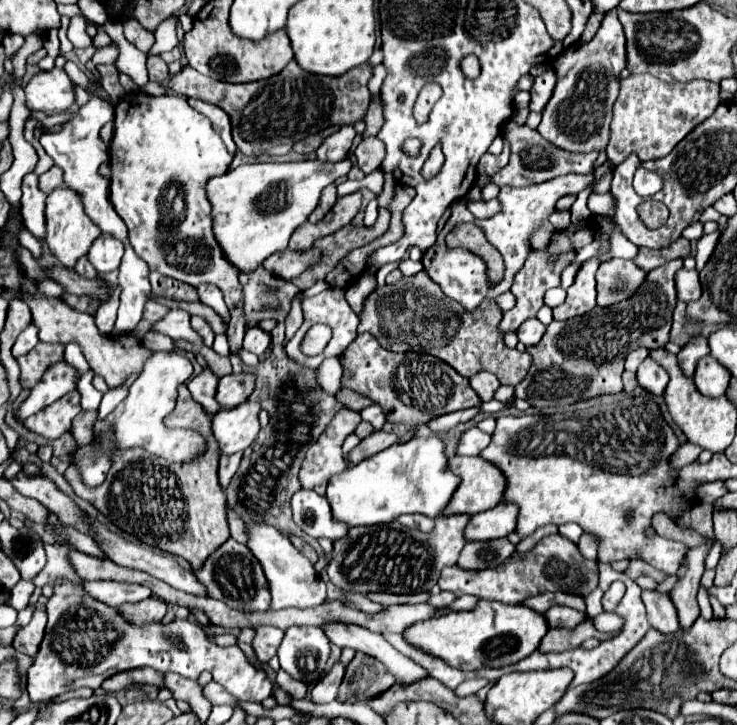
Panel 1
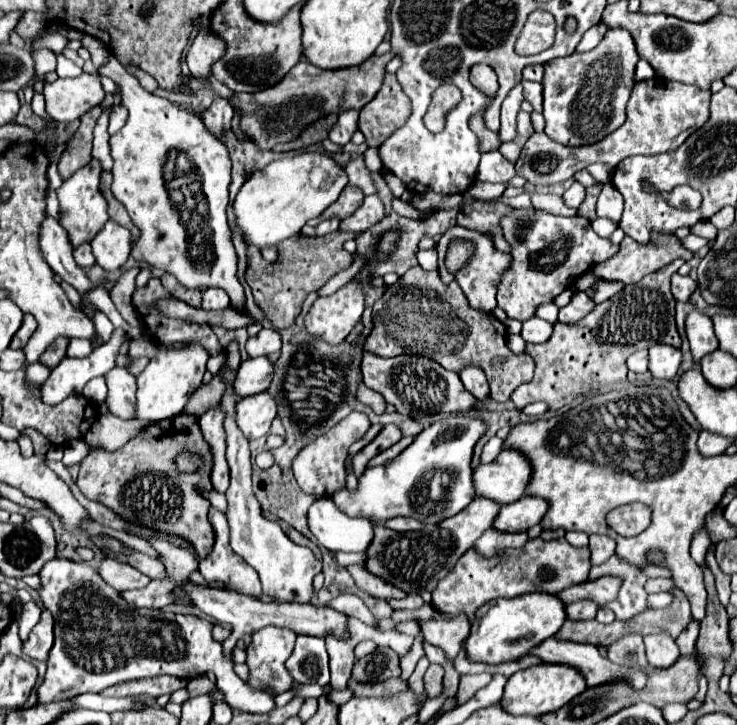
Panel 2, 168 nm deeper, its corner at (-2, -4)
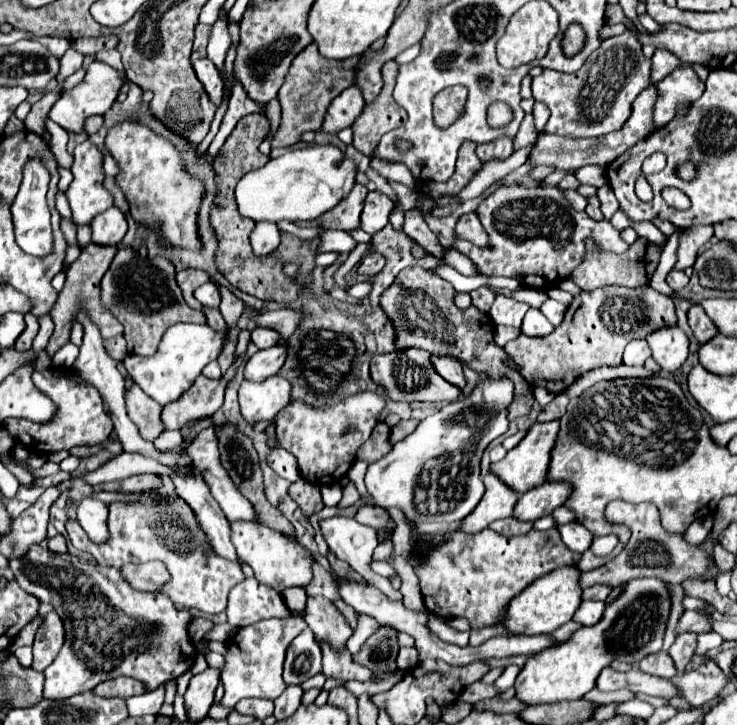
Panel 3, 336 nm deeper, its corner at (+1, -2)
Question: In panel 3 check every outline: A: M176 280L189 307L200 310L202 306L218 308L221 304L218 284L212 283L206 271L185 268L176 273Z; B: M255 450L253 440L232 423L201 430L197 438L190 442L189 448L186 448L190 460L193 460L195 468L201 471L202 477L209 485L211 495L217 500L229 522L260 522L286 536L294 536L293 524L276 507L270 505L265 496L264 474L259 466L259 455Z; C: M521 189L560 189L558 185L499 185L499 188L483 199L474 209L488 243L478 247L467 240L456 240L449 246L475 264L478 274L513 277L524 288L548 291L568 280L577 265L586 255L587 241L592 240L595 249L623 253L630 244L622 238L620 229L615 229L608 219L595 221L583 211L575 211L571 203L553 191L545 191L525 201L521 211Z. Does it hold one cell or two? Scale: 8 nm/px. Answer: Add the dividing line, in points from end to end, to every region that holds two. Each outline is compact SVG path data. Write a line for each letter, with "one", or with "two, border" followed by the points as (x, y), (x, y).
A: two, border (210, 280), (201, 284), (193, 292), (194, 298), (201, 306)
B: two, border (214, 427), (220, 465), (232, 480), (234, 486), (252, 505), (258, 521)
C: one

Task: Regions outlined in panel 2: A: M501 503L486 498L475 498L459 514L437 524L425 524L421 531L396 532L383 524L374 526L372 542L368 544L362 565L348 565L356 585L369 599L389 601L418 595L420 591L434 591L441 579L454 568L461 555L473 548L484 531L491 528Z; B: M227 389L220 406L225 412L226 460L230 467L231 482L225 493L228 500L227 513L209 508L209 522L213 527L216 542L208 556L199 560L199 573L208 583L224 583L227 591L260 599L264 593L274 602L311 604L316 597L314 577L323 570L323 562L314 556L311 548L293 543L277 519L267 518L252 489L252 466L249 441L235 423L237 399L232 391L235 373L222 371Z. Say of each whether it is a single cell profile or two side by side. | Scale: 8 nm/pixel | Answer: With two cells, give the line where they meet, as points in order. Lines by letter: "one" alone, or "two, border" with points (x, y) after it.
A: two, border (363, 565), (368, 571), (407, 594)
B: two, border (225, 514), (229, 530), (229, 545), (257, 573), (263, 591)

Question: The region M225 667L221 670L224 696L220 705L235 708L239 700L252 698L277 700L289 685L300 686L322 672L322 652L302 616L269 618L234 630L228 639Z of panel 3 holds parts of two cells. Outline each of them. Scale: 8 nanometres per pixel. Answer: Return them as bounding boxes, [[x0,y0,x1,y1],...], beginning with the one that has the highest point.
[[220,616,307,709],[283,626,322,686]]

